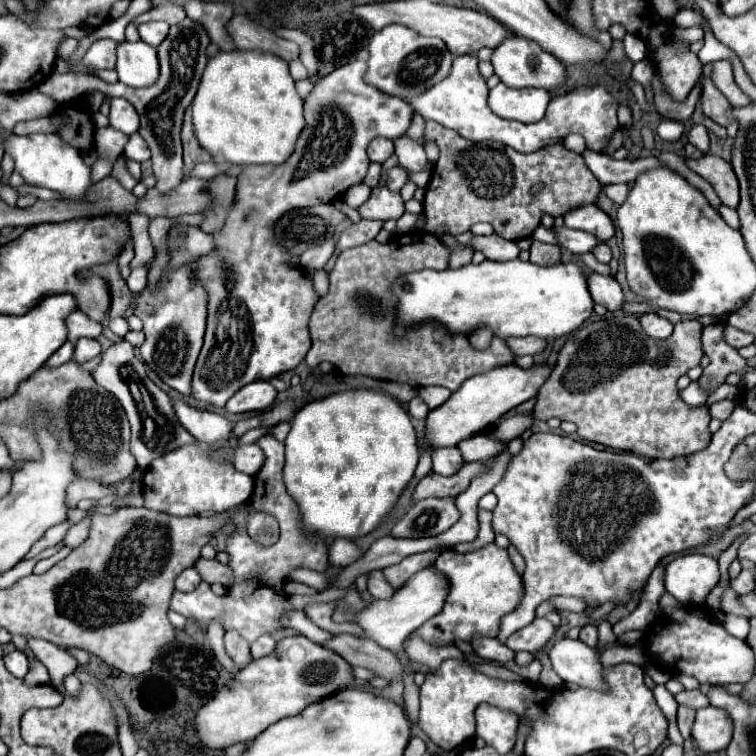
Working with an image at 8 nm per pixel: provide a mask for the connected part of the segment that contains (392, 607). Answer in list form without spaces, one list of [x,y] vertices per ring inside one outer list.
[[[424,568],[422,572],[414,574],[406,584],[402,584],[394,596],[390,600],[374,600],[372,604],[368,604],[358,616],[356,616],[356,624],[360,624],[364,628],[364,638],[370,638],[374,642],[378,642],[380,646],[392,650],[402,662],[406,662],[406,654],[402,652],[402,646],[398,644],[398,640],[406,640],[408,634],[412,634],[416,628],[420,628],[426,620],[430,620],[430,616],[438,614],[444,606],[444,600],[448,596],[448,578],[444,578],[444,574],[440,574],[436,568]]]

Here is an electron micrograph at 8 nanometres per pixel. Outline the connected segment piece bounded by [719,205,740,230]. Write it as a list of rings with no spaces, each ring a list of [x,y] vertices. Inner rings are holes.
[[[721,205],[719,208],[719,212],[725,222],[729,225],[734,227],[735,229],[740,229],[739,226],[739,217],[736,209],[729,208],[725,205]]]

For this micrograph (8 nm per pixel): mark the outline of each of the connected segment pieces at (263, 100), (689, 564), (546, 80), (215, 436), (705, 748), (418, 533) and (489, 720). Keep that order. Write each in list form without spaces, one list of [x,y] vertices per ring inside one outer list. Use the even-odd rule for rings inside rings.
[[[230,50],[208,58],[196,98],[192,102],[192,120],[198,142],[214,158],[220,156],[232,164],[282,164],[292,154],[298,134],[304,128],[302,98],[294,88],[288,64],[276,54],[266,54],[264,50]]]
[[[686,554],[666,566],[666,590],[684,606],[704,604],[710,590],[718,584],[718,560],[704,554]]]
[[[508,36],[500,42],[500,46],[496,46],[492,50],[492,66],[494,66],[494,74],[510,88],[544,88],[544,90],[552,90],[556,86],[560,86],[566,78],[566,68],[550,54],[544,52],[536,42],[528,42],[526,38],[518,38],[518,36]]]
[[[172,400],[174,412],[180,420],[180,424],[198,440],[214,444],[220,440],[226,440],[232,436],[232,422],[224,416],[210,412],[210,410],[198,410],[188,406],[182,400]]]
[[[706,706],[696,712],[692,724],[692,742],[698,750],[712,754],[720,752],[730,744],[732,738],[732,722],[724,710]]]
[[[426,498],[416,502],[408,514],[392,528],[392,536],[396,538],[426,538],[438,536],[446,532],[452,524],[456,524],[460,512],[456,508],[454,498]]]
[[[490,704],[476,708],[476,734],[486,740],[488,746],[496,748],[498,754],[508,754],[516,744],[518,718],[510,712],[498,710]]]

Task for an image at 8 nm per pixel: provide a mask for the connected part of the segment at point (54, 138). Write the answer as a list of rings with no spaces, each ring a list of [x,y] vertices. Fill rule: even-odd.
[[[30,134],[30,136],[2,136],[4,138],[4,150],[14,158],[16,172],[22,174],[22,178],[28,184],[44,186],[50,190],[56,190],[64,194],[66,200],[82,198],[86,190],[92,186],[90,180],[90,168],[84,164],[80,150],[70,146],[68,142],[62,142],[58,134]]]

